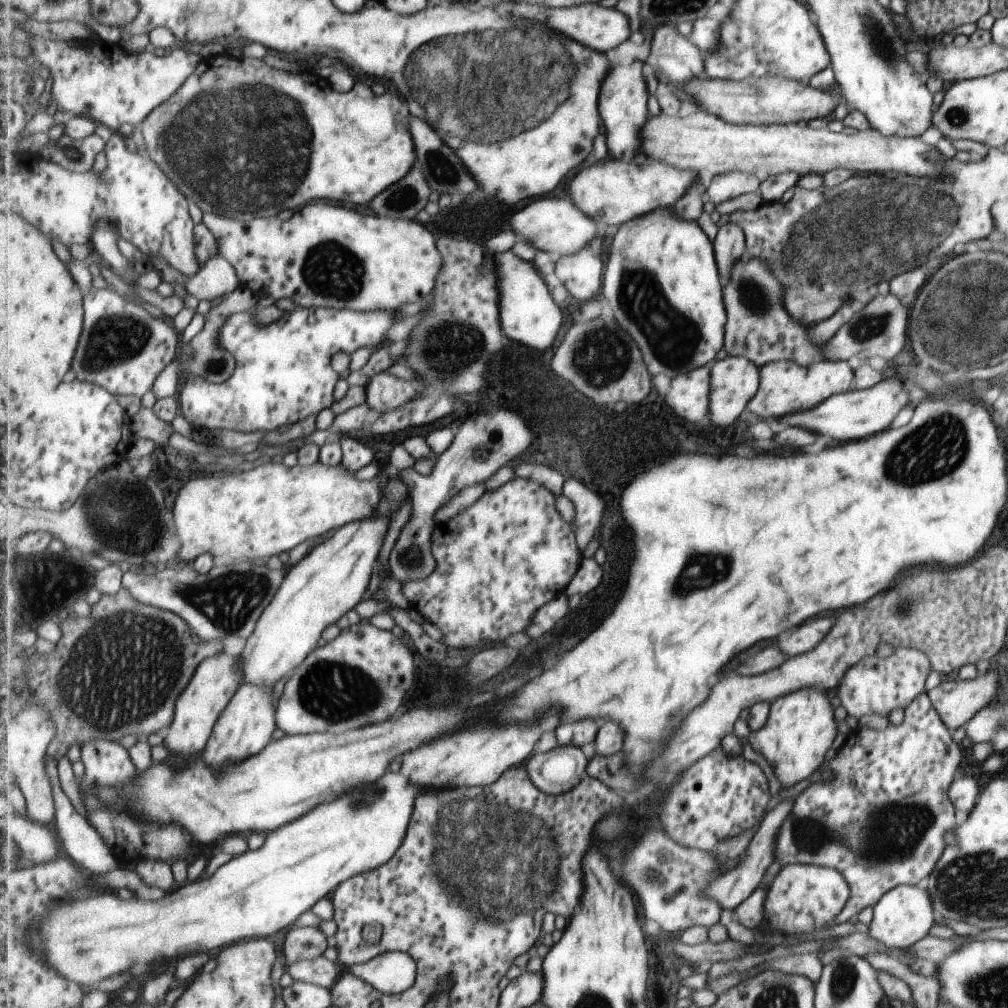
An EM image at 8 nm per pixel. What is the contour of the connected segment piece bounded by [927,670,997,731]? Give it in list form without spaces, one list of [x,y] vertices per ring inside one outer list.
[[[989,670],[972,679],[947,680],[927,692],[930,703],[947,728],[954,731],[991,703],[997,690],[995,674],[995,670]]]

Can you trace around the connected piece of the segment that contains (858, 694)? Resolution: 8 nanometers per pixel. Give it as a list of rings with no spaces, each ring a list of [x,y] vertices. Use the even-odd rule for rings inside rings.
[[[895,647],[887,658],[863,658],[845,672],[843,680],[833,690],[832,695],[837,696],[850,722],[867,715],[887,717],[891,710],[904,709],[923,694],[923,682],[929,674],[927,657],[926,653],[914,648]]]

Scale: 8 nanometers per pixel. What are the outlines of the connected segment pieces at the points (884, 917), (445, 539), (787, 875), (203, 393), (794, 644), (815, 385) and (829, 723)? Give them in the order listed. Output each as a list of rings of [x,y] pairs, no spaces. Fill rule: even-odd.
[[[899,885],[887,891],[873,906],[872,917],[868,925],[868,935],[897,952],[913,946],[923,938],[933,924],[932,898],[925,888],[918,885]]]
[[[514,477],[505,486],[485,492],[446,523],[437,524],[433,534],[433,552],[438,562],[435,572],[429,578],[405,581],[402,591],[411,607],[439,626],[445,645],[469,648],[523,632],[541,607],[567,590],[581,568],[583,556],[575,532],[555,508],[556,497],[535,480]]]
[[[802,864],[782,866],[767,889],[762,922],[757,927],[786,933],[831,927],[830,920],[845,906],[849,893],[841,873],[834,868]]]
[[[299,308],[284,313],[281,320],[269,328],[261,328],[253,320],[250,311],[234,314],[222,328],[221,344],[236,358],[233,376],[222,383],[212,383],[204,378],[190,375],[179,392],[182,416],[195,429],[237,430],[237,432],[270,432],[281,426],[289,427],[332,408],[334,392],[339,382],[339,373],[333,370],[331,360],[337,352],[353,354],[363,347],[379,348],[388,344],[387,332],[399,322],[395,310],[389,312],[333,310],[333,308]]]
[[[829,618],[807,620],[807,624],[799,624],[799,628],[791,630],[789,638],[779,644],[779,650],[787,656],[795,656],[795,654],[810,651],[813,646],[822,642],[821,638],[827,634],[829,628],[831,628]]]
[[[773,361],[765,363],[759,368],[759,387],[746,404],[746,409],[755,414],[757,418],[781,419],[785,415],[806,411],[831,395],[851,392],[854,384],[854,370],[856,363],[853,361],[819,361],[803,367],[793,361]]]
[[[821,687],[799,689],[775,699],[770,704],[765,724],[748,734],[746,742],[771,766],[780,790],[811,776],[821,766],[823,754],[835,738],[831,706],[823,691]]]

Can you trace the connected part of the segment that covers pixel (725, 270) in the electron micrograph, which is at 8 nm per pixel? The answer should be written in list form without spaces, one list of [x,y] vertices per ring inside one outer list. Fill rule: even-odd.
[[[737,225],[720,226],[714,237],[714,256],[717,258],[719,278],[725,284],[731,267],[739,261],[744,251],[744,236]]]

